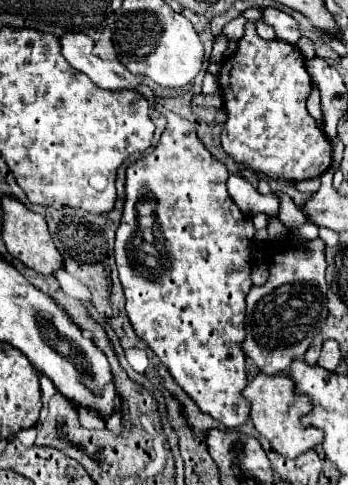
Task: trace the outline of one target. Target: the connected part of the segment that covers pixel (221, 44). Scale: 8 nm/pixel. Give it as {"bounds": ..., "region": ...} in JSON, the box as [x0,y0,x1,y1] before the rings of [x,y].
{"bounds":[210,34,228,62],"region":[[[222,34],[217,36],[213,44],[210,62],[220,61],[224,56],[224,52],[226,51],[227,46],[228,46],[227,38]]]}

